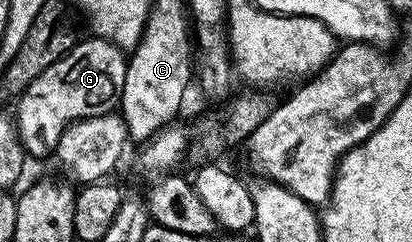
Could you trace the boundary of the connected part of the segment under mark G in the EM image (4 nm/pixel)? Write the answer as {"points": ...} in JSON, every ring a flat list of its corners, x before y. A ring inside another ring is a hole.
{"points":[[86,37,86,40,71,47,69,53,60,57,32,85,28,85,22,92,18,103,18,115,16,122,18,125,18,136,22,142,22,148,27,156,42,159,45,155,53,156,58,149,58,142,66,128,71,123,77,123,80,119,91,119,97,115,109,115,122,102,122,90,124,89,124,77,126,76,127,56,122,56,123,48,117,43,110,43,106,39,97,37]]}

